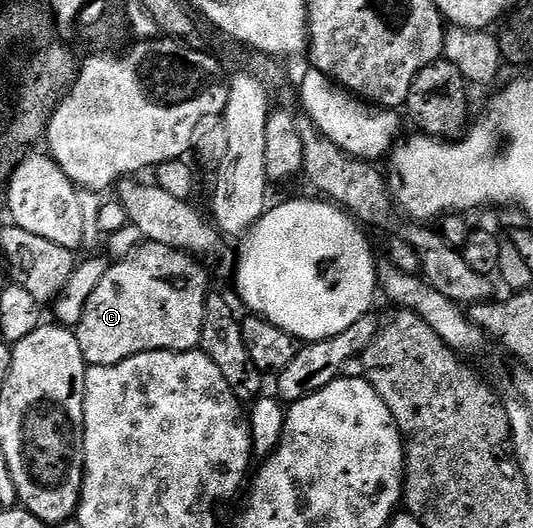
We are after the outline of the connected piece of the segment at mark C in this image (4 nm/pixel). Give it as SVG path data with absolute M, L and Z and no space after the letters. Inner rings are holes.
M151 242L141 245L140 252L133 251L109 263L102 282L98 282L98 290L94 290L86 302L80 323L75 325L74 331L78 346L82 346L85 365L114 366L143 352L190 352L200 347L202 322L210 295L209 269L197 257L176 248Z

